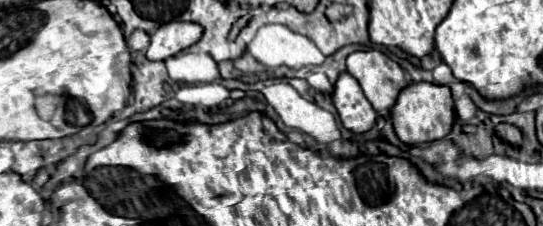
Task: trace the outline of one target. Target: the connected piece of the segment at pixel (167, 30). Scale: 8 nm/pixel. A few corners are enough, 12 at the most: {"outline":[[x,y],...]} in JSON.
{"outline":[[186,21],[164,23],[146,51],[166,61],[200,41],[202,27]]}

